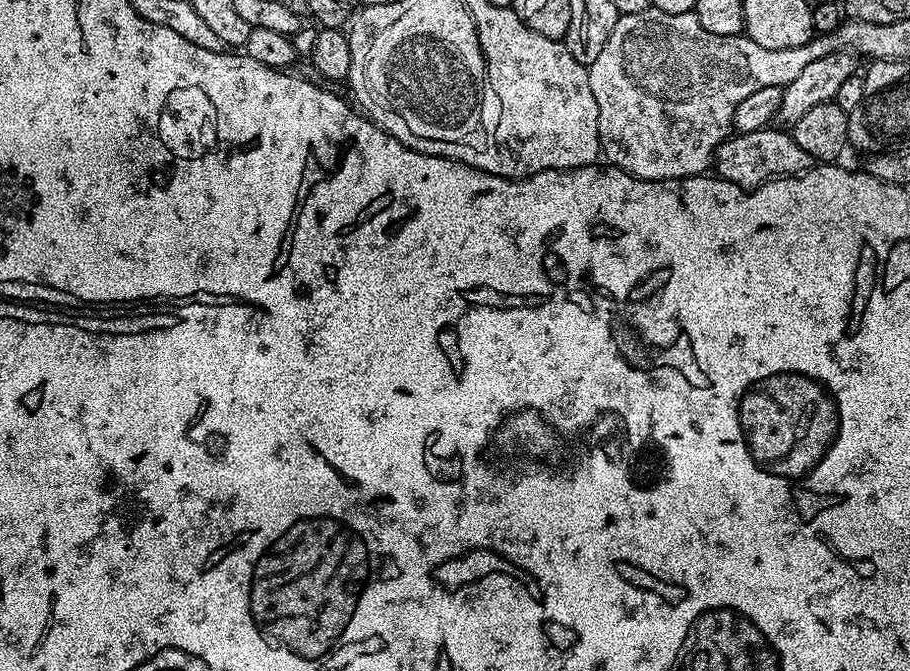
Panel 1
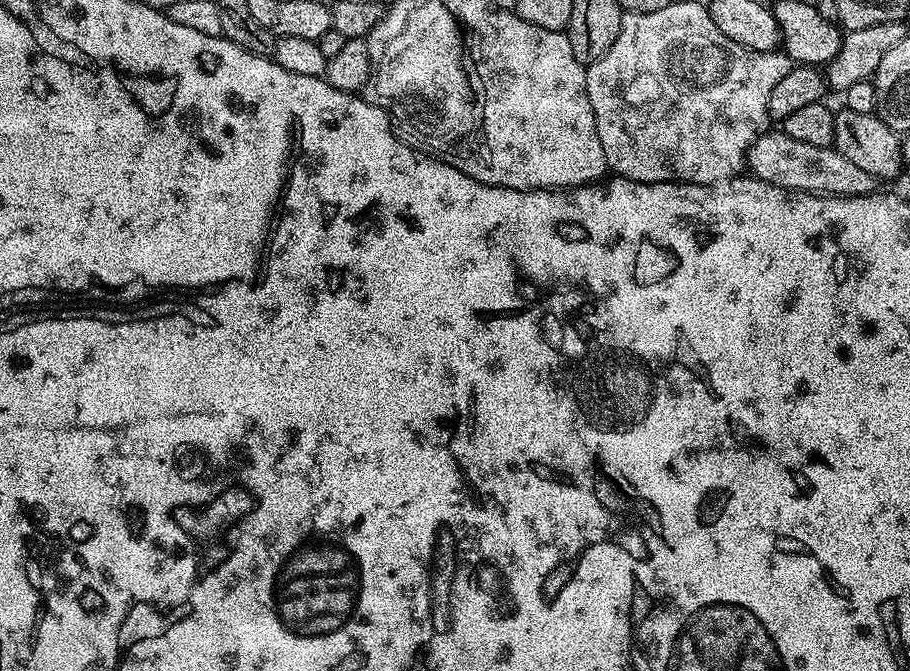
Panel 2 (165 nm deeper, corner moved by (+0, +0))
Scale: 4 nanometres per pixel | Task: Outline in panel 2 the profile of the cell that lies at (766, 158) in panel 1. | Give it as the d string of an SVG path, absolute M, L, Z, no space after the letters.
M782 130L766 131L755 140L748 150L746 168L755 179L787 188L789 192L811 192L823 197L865 196L878 188L876 177L842 158L836 147L823 148L797 142Z

